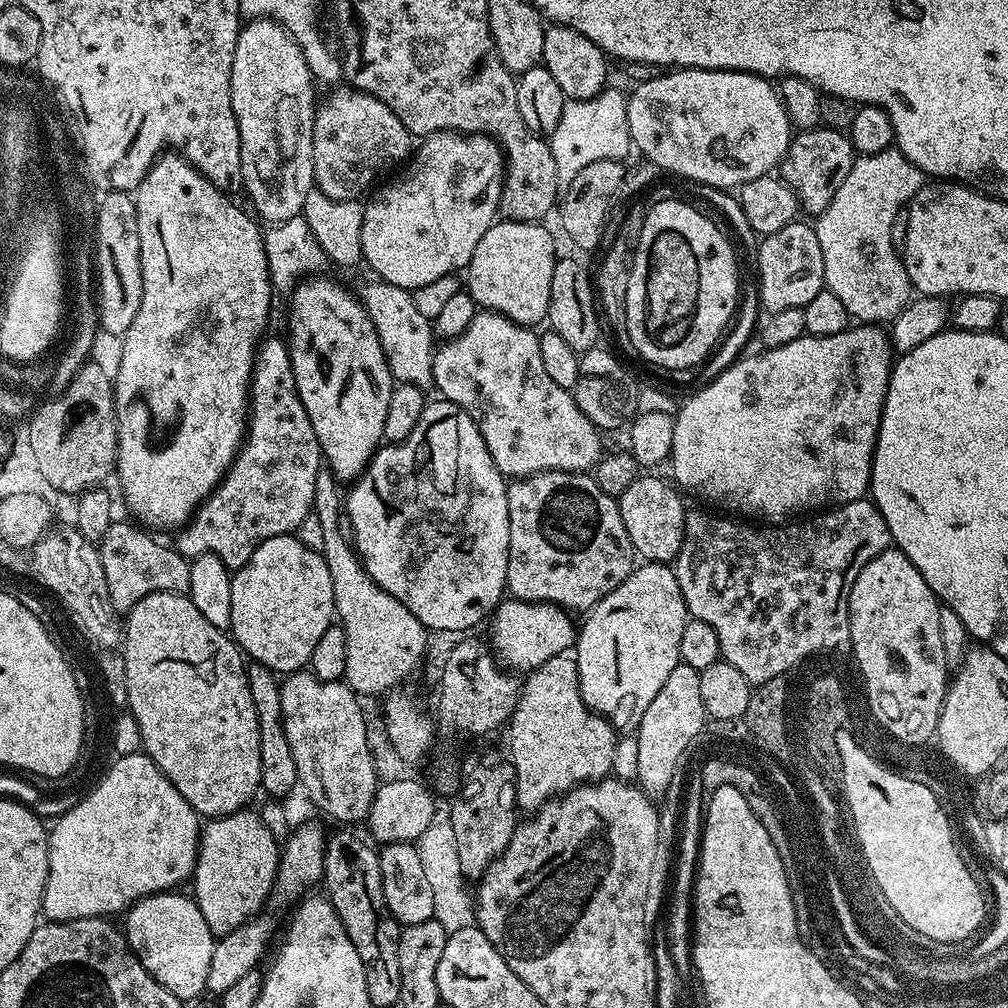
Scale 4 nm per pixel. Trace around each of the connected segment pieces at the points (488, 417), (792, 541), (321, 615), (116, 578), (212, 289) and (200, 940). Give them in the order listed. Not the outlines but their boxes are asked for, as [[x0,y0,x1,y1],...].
[[432,310,605,478],[674,498,892,669],[230,534,336,674],[98,518,190,614],[113,154,274,530],[122,890,216,1002]]

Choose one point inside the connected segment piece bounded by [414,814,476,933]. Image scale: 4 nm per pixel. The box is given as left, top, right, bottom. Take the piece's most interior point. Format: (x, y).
(454, 909)

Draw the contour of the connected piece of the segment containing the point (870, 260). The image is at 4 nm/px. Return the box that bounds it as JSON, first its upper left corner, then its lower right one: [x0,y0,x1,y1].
[815,146,925,325]

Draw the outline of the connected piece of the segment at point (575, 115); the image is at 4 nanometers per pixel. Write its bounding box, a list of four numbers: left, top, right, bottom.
[548,88,632,190]

